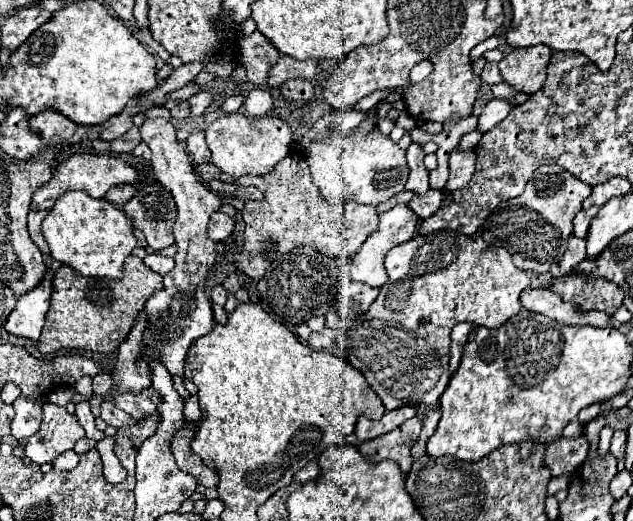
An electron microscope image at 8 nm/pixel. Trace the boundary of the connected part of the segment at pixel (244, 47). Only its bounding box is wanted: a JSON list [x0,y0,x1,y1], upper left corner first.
[237,19,281,87]

